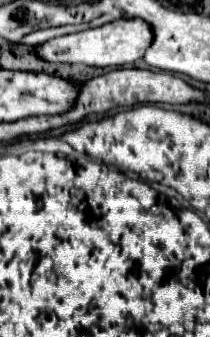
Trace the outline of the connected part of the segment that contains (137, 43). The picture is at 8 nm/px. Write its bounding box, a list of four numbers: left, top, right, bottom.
[38,19,152,67]

